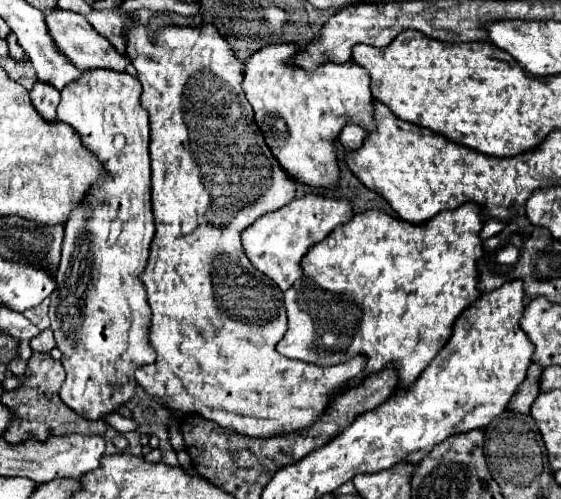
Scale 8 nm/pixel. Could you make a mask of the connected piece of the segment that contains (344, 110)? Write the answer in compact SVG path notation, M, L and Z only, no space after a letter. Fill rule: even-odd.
M266 45L260 51L256 51L246 61L246 73L244 73L244 93L254 109L256 125L260 127L266 145L270 147L272 155L284 169L284 173L294 179L296 183L304 183L314 189L330 189L338 185L340 169L336 159L336 145L334 141L342 133L342 129L348 123L356 123L364 127L366 133L374 131L374 97L370 93L370 75L364 67L358 63L324 63L316 67L314 71L290 67L288 61L298 51L298 45Z

